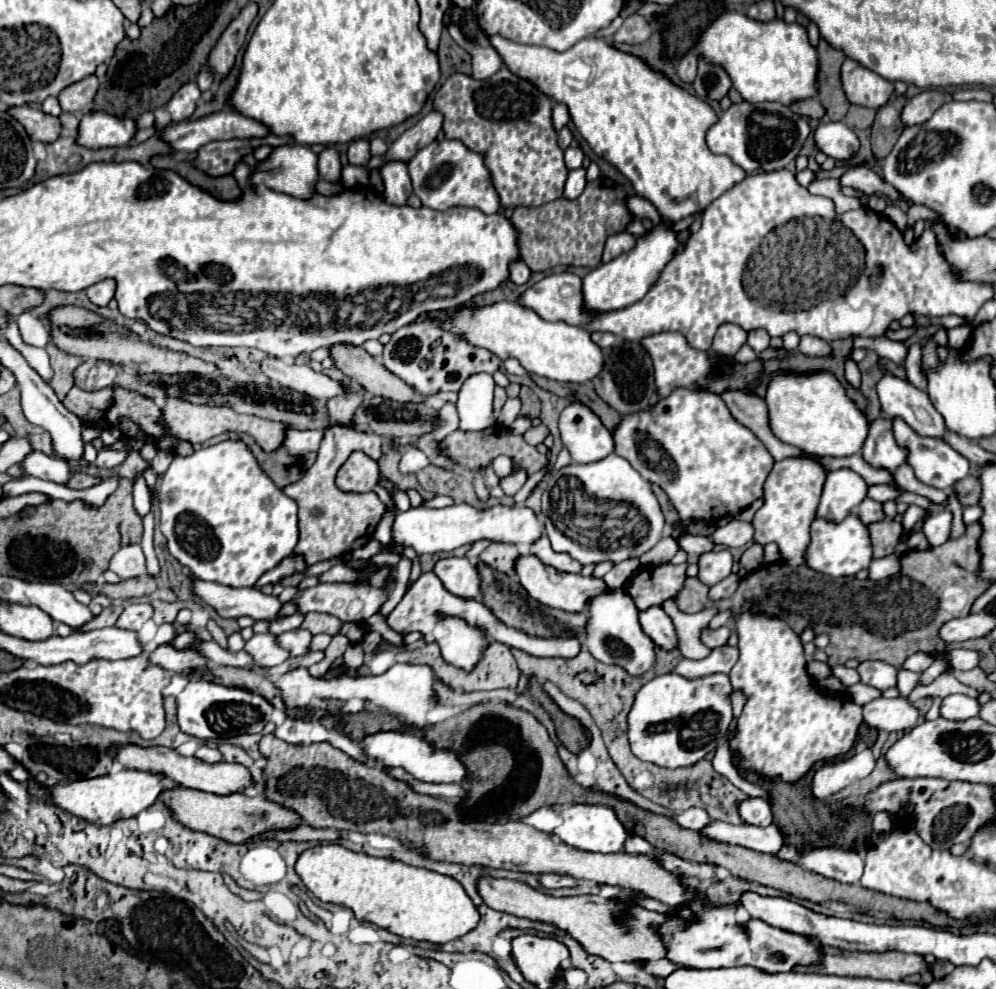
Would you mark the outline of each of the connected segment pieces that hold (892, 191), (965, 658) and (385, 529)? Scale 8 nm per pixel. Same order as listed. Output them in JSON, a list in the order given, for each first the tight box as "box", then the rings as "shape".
[{"box":[839,167,897,201],"shape":[[[853,167],[849,171],[845,171],[841,177],[839,177],[839,183],[841,187],[853,187],[857,191],[863,191],[867,195],[873,195],[873,193],[883,193],[887,195],[891,201],[897,199],[897,189],[891,187],[889,183],[885,183],[877,173],[873,173],[871,169],[865,169],[865,167]]]},{"box":[947,653,979,671],"shape":[[[949,653],[947,657],[949,657],[951,665],[955,669],[961,669],[961,671],[969,671],[969,669],[975,669],[979,665],[977,653]]]},{"box":[374,500,395,545],"shape":[[[392,500],[382,501],[386,503],[387,511],[375,529],[374,538],[381,544],[386,545],[392,538],[392,525],[395,517],[393,512],[394,503]]]}]

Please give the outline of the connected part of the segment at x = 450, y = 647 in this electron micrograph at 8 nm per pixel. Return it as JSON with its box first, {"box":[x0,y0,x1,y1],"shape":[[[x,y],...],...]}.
{"box":[437,617,493,673],"shape":[[[439,617],[439,623],[441,637],[437,639],[437,645],[443,661],[471,673],[471,669],[485,657],[493,639],[487,637],[485,629],[471,627],[463,617]]]}

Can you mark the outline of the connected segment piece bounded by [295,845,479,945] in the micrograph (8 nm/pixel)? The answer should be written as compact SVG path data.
M319 845L301 853L295 871L323 903L349 907L357 921L373 923L399 937L445 945L475 929L479 921L479 913L459 881L395 859L353 853L341 845Z

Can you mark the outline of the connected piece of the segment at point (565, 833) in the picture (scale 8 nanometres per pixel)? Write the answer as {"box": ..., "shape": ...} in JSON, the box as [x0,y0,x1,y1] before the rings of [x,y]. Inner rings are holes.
{"box":[553,805,627,853],"shape":[[[565,805],[563,807],[563,825],[553,831],[555,837],[559,837],[563,843],[581,849],[581,851],[593,851],[593,853],[617,853],[623,851],[627,841],[627,831],[619,823],[613,809],[603,805]]]}

